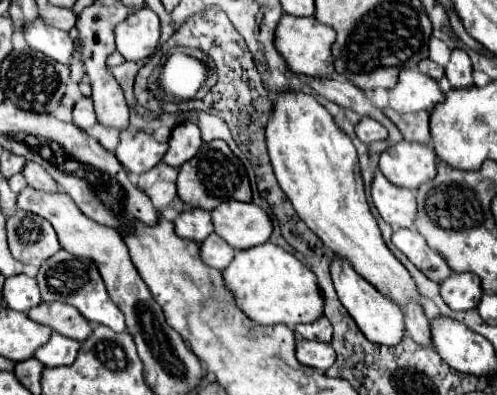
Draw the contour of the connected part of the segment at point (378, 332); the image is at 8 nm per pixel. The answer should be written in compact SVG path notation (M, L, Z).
M333 257L331 263L331 277L333 277L333 285L335 291L339 295L339 301L343 303L343 307L349 311L349 315L355 319L355 323L359 325L359 329L363 331L363 335L379 345L397 345L403 337L403 313L399 309L399 305L383 295L381 291L377 291L369 281L365 281L353 267L351 263L343 257Z

